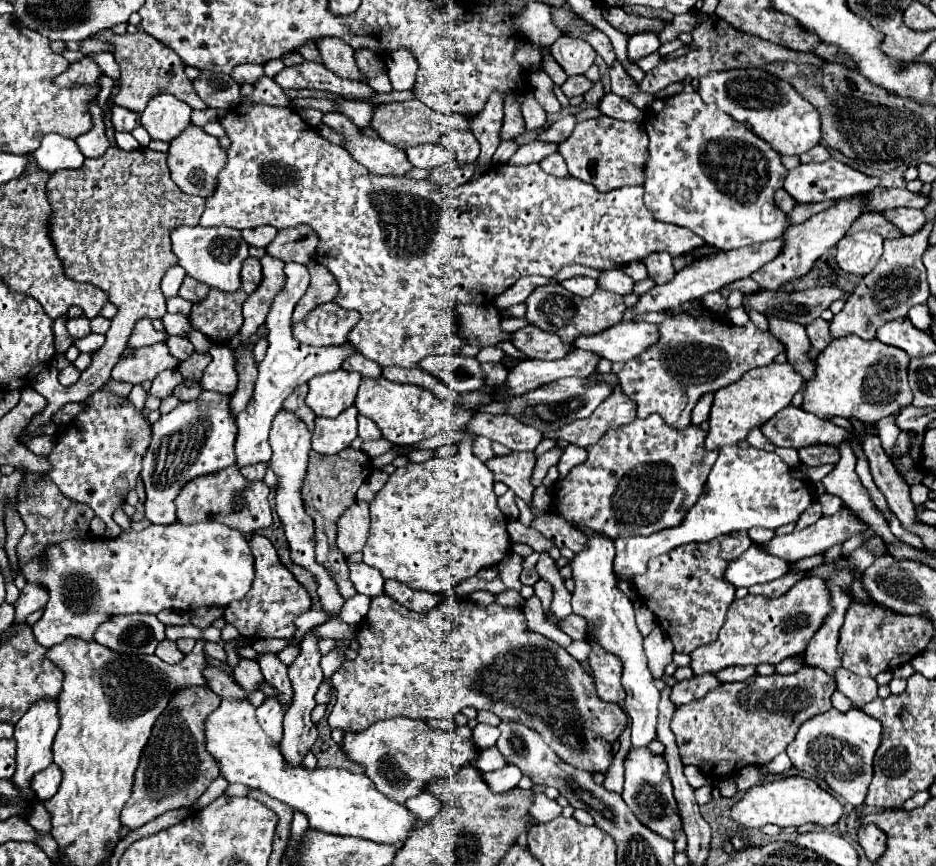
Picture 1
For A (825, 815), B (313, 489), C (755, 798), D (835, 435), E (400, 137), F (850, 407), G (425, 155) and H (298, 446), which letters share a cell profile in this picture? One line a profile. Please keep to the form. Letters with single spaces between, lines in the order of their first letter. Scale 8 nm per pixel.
A C
B
D
E
F
G
H

